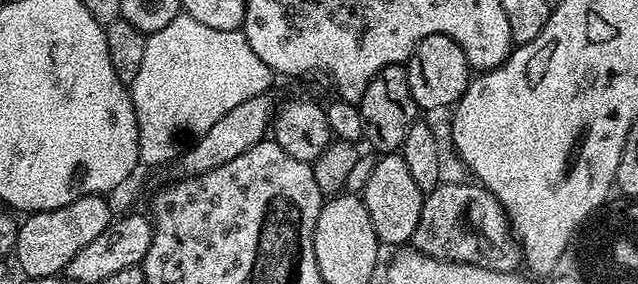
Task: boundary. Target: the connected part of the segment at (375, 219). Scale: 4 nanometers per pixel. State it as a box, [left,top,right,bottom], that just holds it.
[362,152,426,246]

